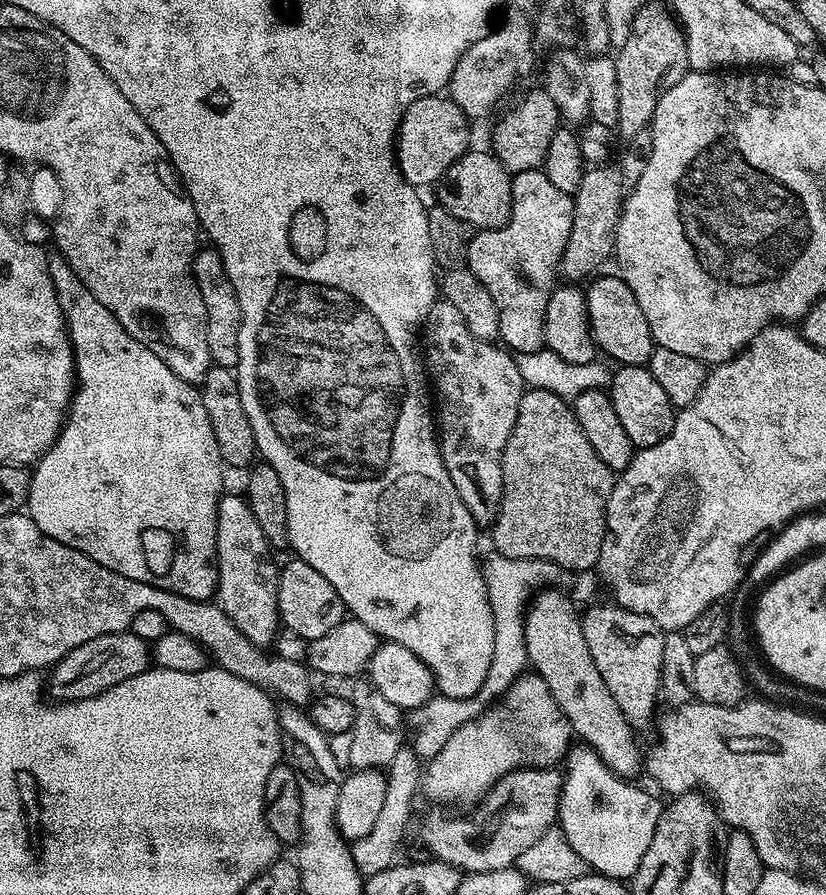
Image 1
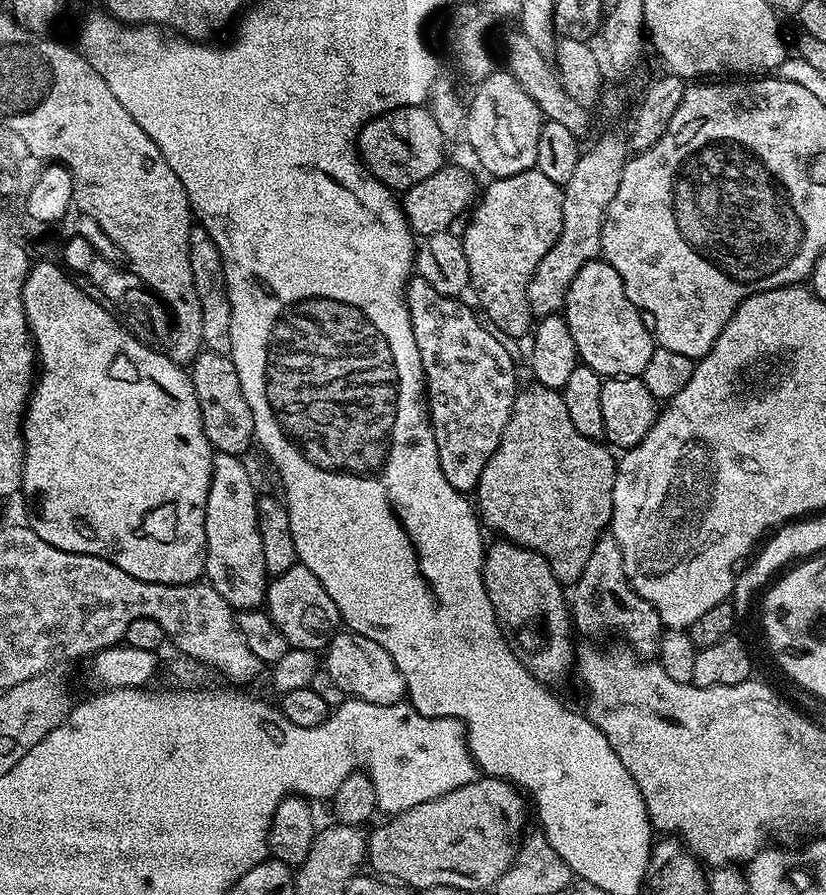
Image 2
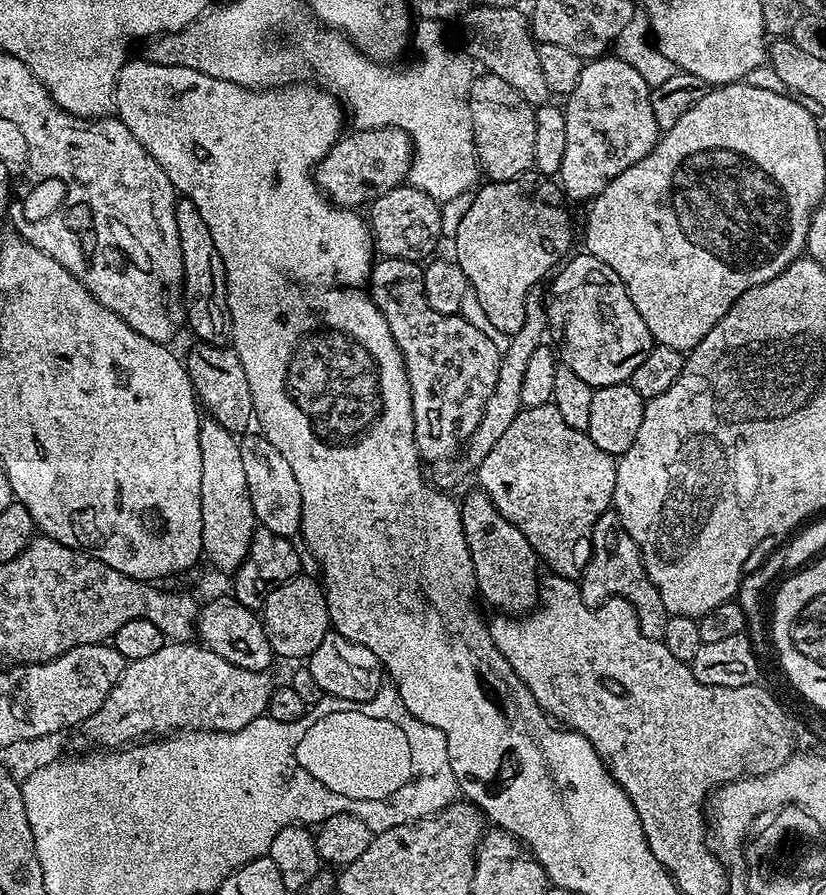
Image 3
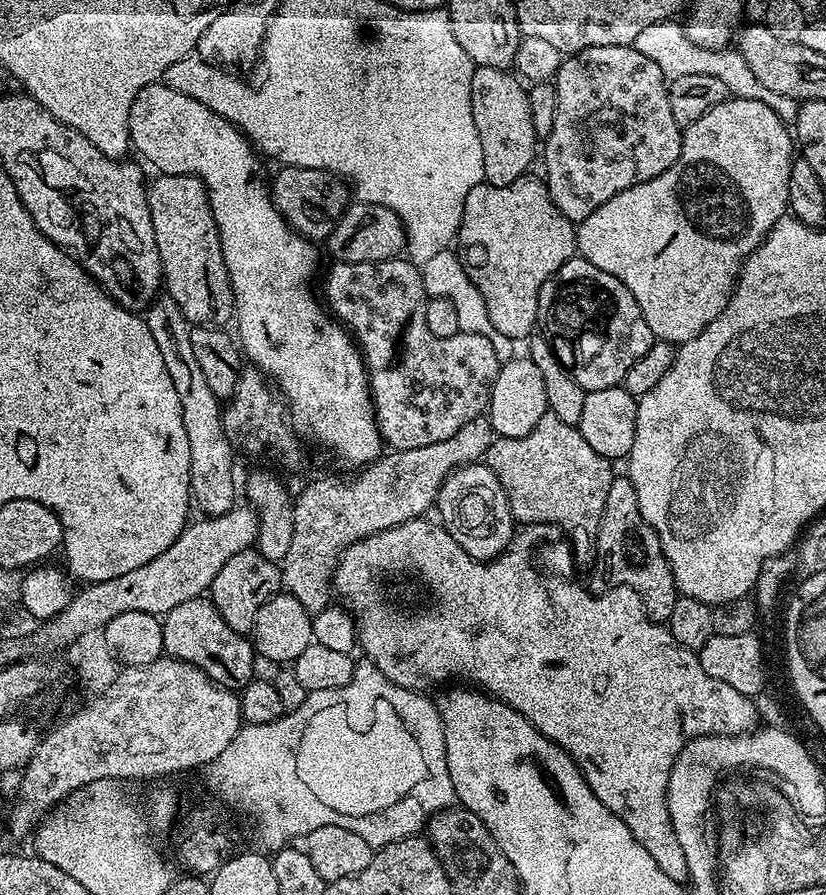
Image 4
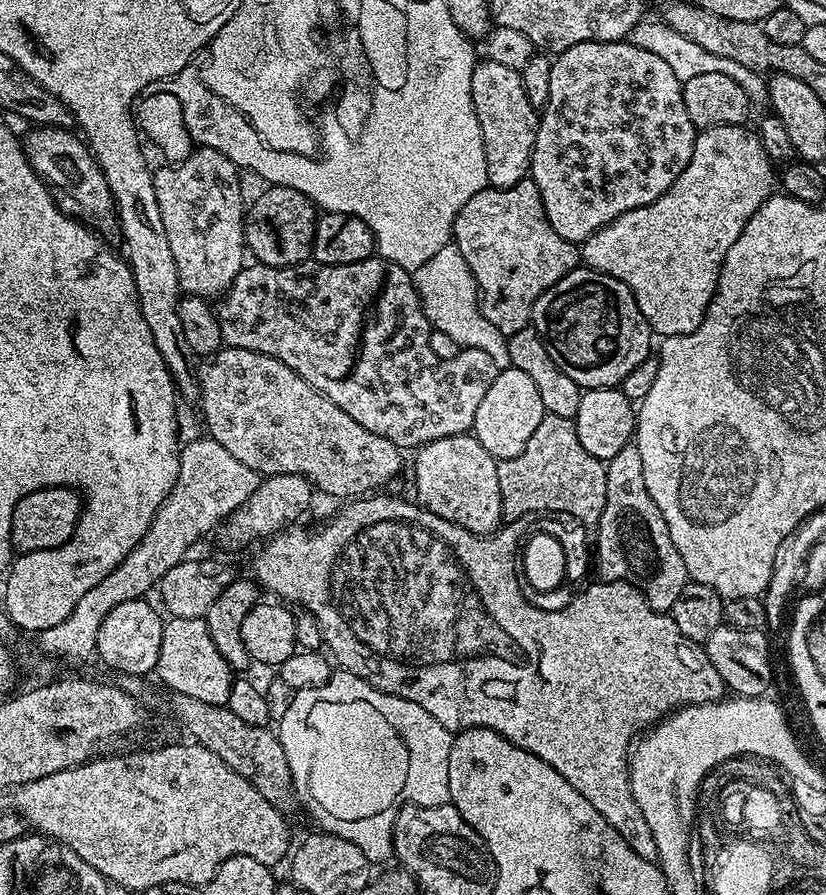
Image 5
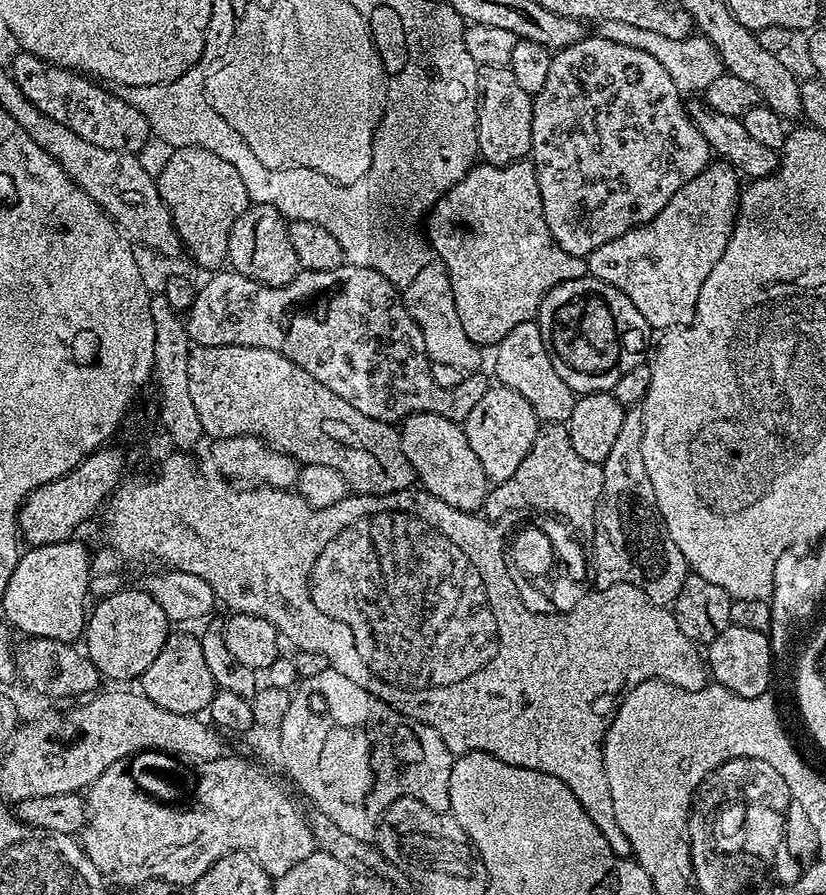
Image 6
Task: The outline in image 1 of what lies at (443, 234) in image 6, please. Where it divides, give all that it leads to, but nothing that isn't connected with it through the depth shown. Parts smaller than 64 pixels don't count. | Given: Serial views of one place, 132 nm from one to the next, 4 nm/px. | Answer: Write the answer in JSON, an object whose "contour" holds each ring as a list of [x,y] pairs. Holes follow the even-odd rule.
{"contour":[[[535,168],[513,175],[512,217],[504,227],[477,231],[476,237],[467,241],[466,266],[490,290],[500,315],[500,340],[513,353],[545,347],[546,302],[557,287],[560,259],[573,222],[572,196],[557,190],[544,171]]]}

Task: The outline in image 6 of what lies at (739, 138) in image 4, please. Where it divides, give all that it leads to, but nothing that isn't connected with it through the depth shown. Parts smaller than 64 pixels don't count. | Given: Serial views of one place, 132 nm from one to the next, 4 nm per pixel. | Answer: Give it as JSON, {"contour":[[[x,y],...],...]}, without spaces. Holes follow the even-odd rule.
{"contour":[[[712,162],[698,174],[650,222],[622,234],[622,238],[614,238],[614,242],[606,242],[606,246],[598,246],[587,256],[588,270],[597,280],[604,280],[610,286],[622,290],[634,306],[638,306],[638,314],[646,318],[648,327],[653,330],[678,328],[692,323],[696,316],[698,290],[702,282],[714,270],[718,258],[726,250],[726,242],[730,242],[732,228],[736,224],[736,213],[742,191],[741,177],[735,168],[727,162]]]}

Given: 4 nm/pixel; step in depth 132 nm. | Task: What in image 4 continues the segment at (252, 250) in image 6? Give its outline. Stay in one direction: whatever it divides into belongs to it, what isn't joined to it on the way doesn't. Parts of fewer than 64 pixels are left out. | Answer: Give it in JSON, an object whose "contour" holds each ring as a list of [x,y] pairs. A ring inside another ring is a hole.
{"contour":[[[284,166],[279,170],[281,172],[273,180],[270,180],[270,191],[276,209],[280,211],[284,221],[292,227],[292,231],[306,237],[307,240],[327,241],[328,235],[334,230],[336,221],[349,206],[349,185],[341,177],[321,168],[289,168]]]}

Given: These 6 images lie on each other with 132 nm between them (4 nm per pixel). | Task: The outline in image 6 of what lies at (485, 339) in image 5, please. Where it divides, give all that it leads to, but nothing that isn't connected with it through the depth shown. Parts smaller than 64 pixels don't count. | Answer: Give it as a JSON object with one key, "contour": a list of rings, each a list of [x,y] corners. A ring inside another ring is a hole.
{"contour":[[[424,264],[422,270],[418,270],[417,276],[403,288],[402,303],[410,318],[414,318],[418,330],[422,330],[428,359],[432,364],[454,366],[464,374],[472,374],[479,369],[476,367],[480,364],[481,349],[474,342],[470,342],[470,338],[466,338],[466,330],[462,330],[462,322],[458,322],[458,310],[454,306],[454,294],[444,264]]]}

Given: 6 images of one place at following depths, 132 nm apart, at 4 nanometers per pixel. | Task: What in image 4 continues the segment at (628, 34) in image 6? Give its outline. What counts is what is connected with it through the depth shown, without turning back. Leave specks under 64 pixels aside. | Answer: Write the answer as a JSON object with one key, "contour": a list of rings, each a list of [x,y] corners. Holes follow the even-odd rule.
{"contour":[[[675,19],[646,26],[646,30],[638,34],[634,46],[639,52],[646,54],[650,62],[656,63],[658,70],[662,70],[662,74],[669,81],[686,78],[686,74],[710,74],[710,78],[722,78],[722,82],[732,96],[766,102],[766,106],[770,106],[770,110],[774,110],[774,114],[778,114],[778,118],[786,122],[795,122],[798,118],[800,104],[797,100],[786,98],[786,94],[778,94],[775,90],[762,86],[762,82],[758,82],[758,77],[750,71],[750,66],[746,66],[746,58],[742,58],[740,52],[719,48],[699,48],[694,42],[690,42],[690,38],[684,32],[684,24]]]}

